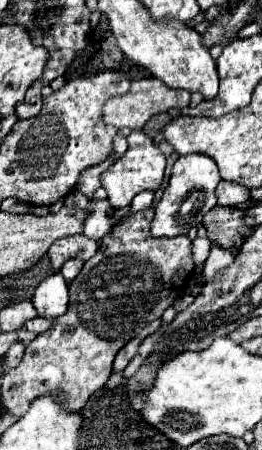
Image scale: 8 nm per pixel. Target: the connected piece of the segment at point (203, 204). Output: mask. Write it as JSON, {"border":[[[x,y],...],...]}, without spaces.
{"border":[[[203,154],[179,156],[169,178],[169,186],[163,192],[161,202],[155,206],[155,218],[151,222],[151,236],[155,238],[175,238],[185,236],[193,226],[199,226],[203,216],[217,204],[215,188],[221,176],[217,164]]]}

